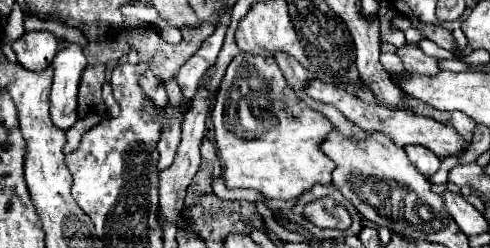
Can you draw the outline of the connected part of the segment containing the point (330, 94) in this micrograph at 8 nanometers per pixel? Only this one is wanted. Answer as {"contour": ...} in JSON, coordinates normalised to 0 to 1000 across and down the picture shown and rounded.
{"contour":[[[641,315],[637,331],[629,331],[629,347],[620,355],[620,371],[633,395],[649,403],[649,411],[686,427],[714,492],[722,492],[739,524],[776,524],[776,532],[792,540],[812,589],[857,581],[857,589],[878,597],[898,637],[906,637],[906,621],[931,621],[931,613],[947,605],[947,573],[939,565],[939,540],[922,508],[890,492],[882,476],[853,468],[853,460],[824,460],[820,444],[796,444],[796,435],[771,427],[771,419],[743,419],[735,395],[727,395],[718,371],[702,363],[698,347],[686,347],[686,339],[673,339],[673,331],[657,331],[649,315]]]}

